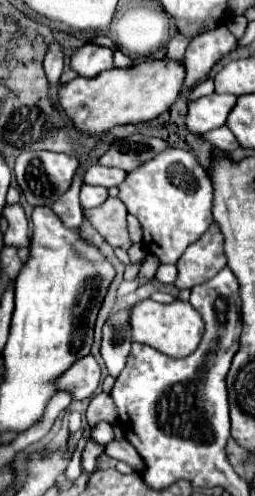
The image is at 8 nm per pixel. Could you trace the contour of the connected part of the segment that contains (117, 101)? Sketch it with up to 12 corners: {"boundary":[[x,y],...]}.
{"boundary":[[184,61],[76,77],[60,105],[82,133],[152,121],[184,85]]}

